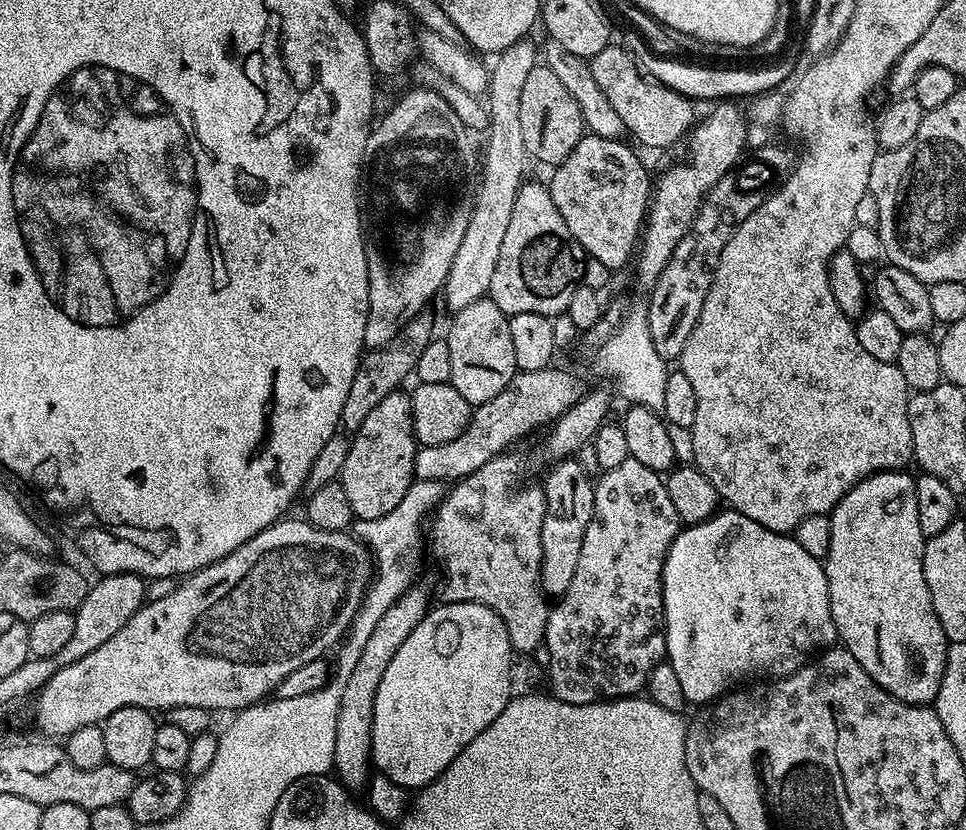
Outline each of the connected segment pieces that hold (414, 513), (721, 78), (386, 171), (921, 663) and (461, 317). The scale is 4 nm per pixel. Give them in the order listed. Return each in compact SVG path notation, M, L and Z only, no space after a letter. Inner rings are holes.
M413 479L406 494L402 494L402 502L398 502L398 506L394 506L394 510L382 514L382 518L355 521L354 535L356 539L374 553L376 561L368 591L365 592L364 600L354 614L346 639L339 645L340 657L337 658L336 664L334 660L334 672L335 675L337 672L337 677L346 677L350 674L350 670L354 670L354 665L358 663L358 657L362 654L362 649L366 646L366 641L370 638L374 626L382 618L382 614L386 614L386 610L390 610L392 603L407 588L412 587L417 579L416 567L420 564L420 519L424 515L427 517L439 505L444 498L445 491L445 485L441 481L430 482L429 480Z
M628 30L628 33L625 34L624 40L622 39L623 48L630 53L632 56L632 60L635 64L637 64L640 68L640 71L644 73L645 76L651 78L655 83L664 84L670 90L674 90L678 94L682 94L683 96L687 96L689 100L693 102L701 102L700 100L712 100L711 102L728 102L733 98L740 98L736 96L748 96L747 98L755 98L760 95L762 92L771 92L773 90L779 89L781 87L780 83L783 82L784 79L787 78L788 72L784 68L772 68L776 66L749 66L747 68L707 68L706 66L694 66L693 64L687 64L686 62L678 62L677 60L671 60L670 58L662 58L661 56L655 56L651 50L648 48L648 43L642 39L637 32L634 30Z
M412 88L384 117L369 131L366 150L364 151L364 166L362 169L362 187L360 194L360 227L364 229L364 249L368 263L368 317L366 318L365 349L386 346L399 332L408 325L415 316L421 315L432 299L437 298L443 289L450 272L451 262L458 253L463 234L471 220L474 193L474 170L472 174L472 148L460 129L460 116L432 88Z
M908 470L876 472L865 480L857 482L832 509L830 513L830 550L822 563L830 594L830 614L834 618L839 643L847 652L854 654L854 658L858 658L858 666L862 666L862 670L866 670L866 674L870 674L870 678L874 678L874 682L878 682L878 686L882 686L882 690L886 690L894 698L907 704L928 706L935 701L940 689L949 643L946 634L942 634L938 614L934 614L934 606L930 602L930 590L926 590L926 578L922 574L925 539L922 534L922 526L918 526L918 498L916 497L916 482L913 473L908 473Z
M491 298L472 302L451 317L452 325L448 328L446 339L450 346L450 383L466 402L473 406L490 402L497 394L502 394L506 386L516 377L517 367L514 362L514 345L510 339L508 315Z

